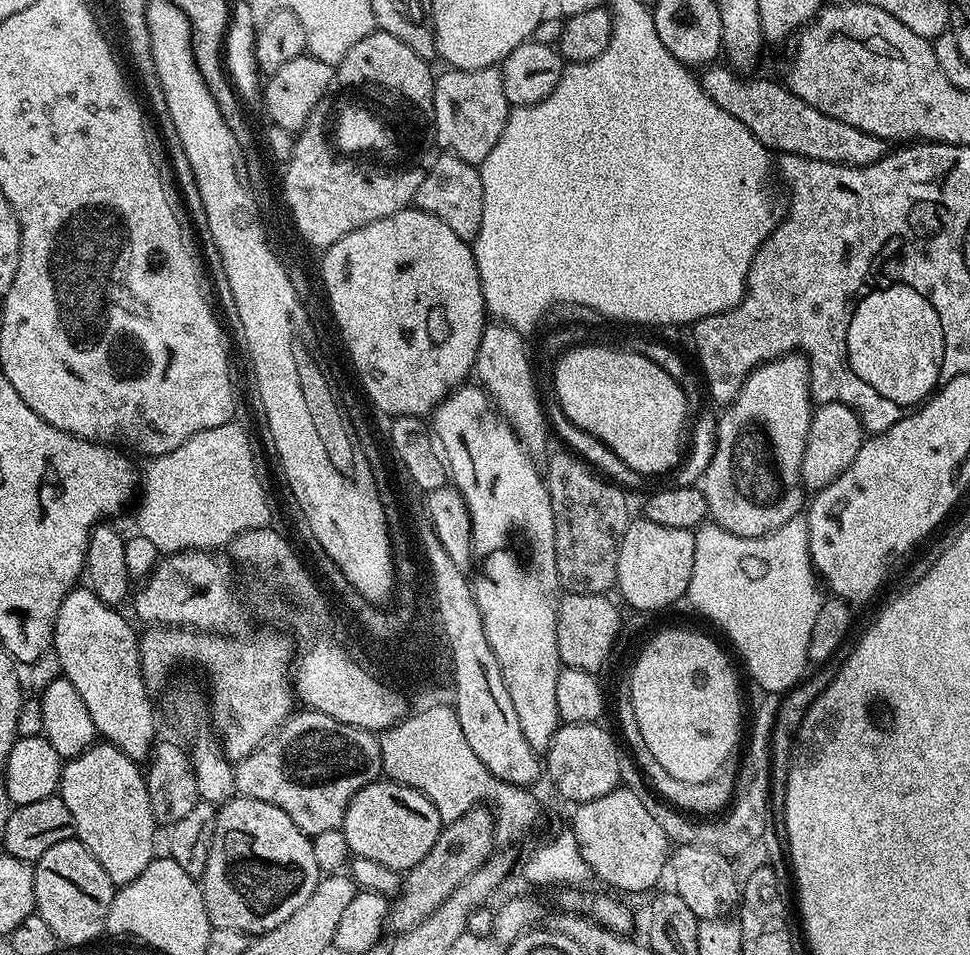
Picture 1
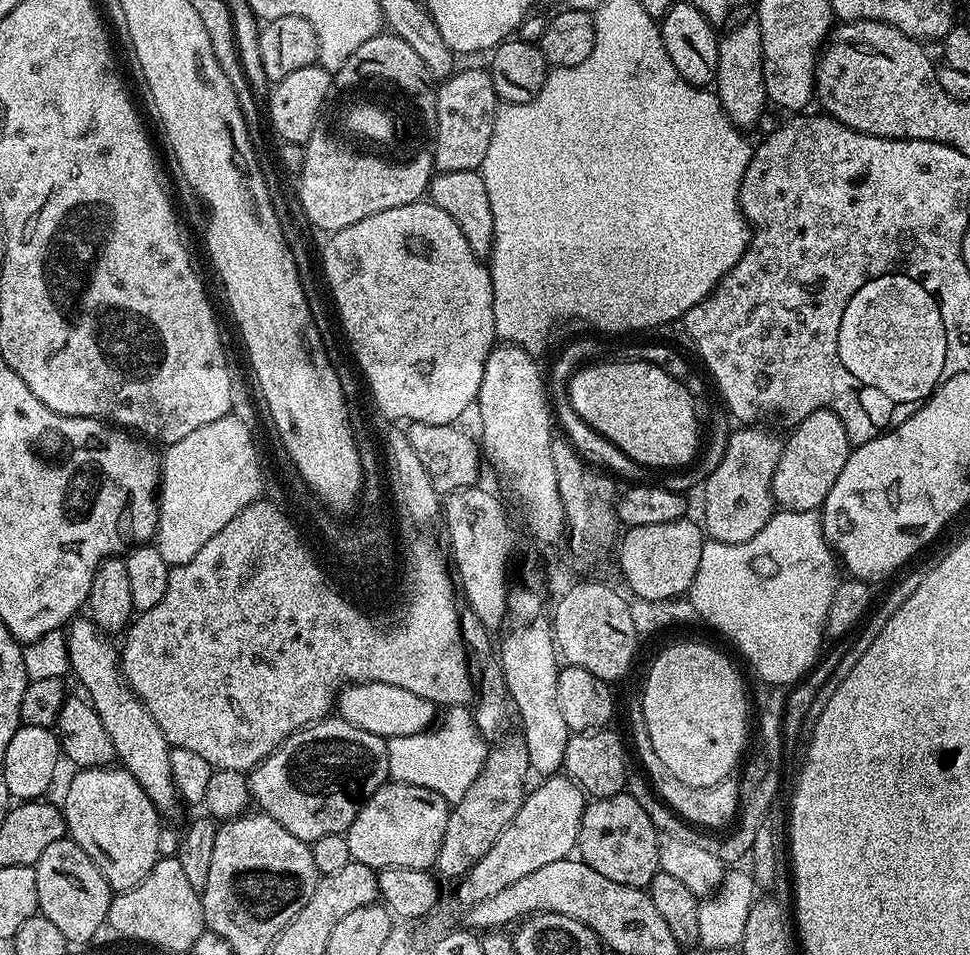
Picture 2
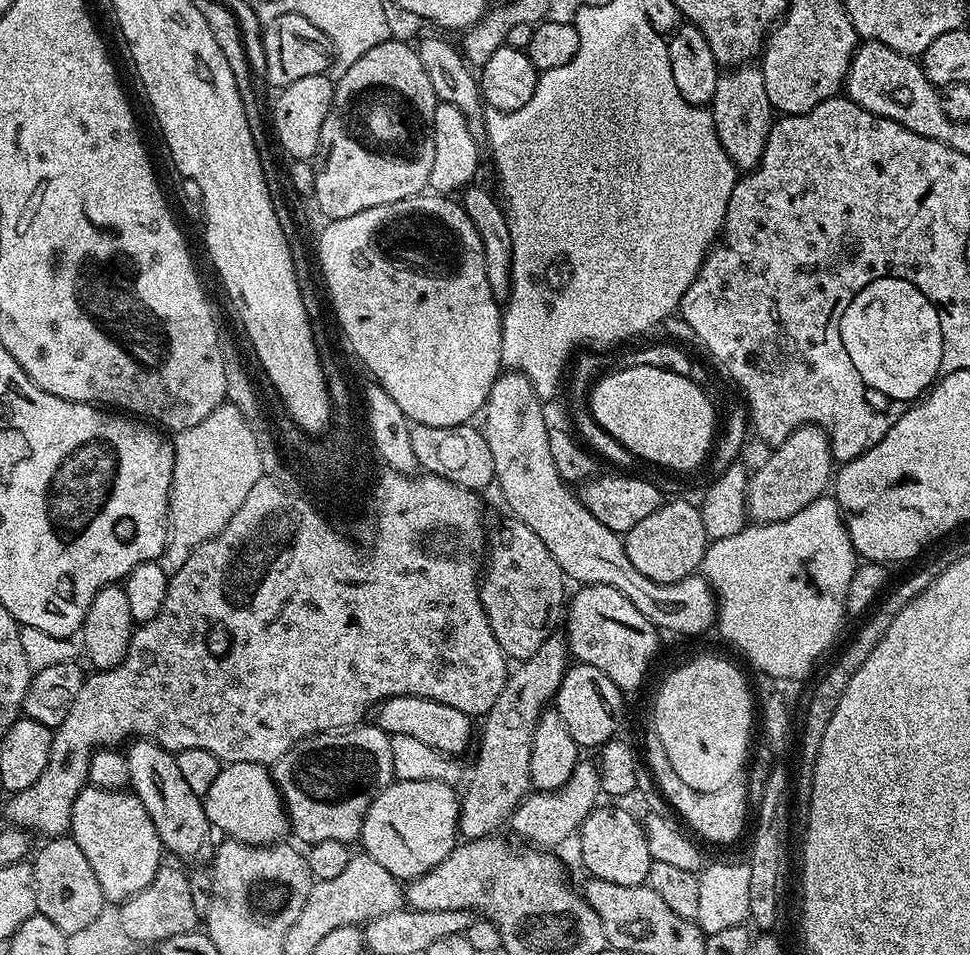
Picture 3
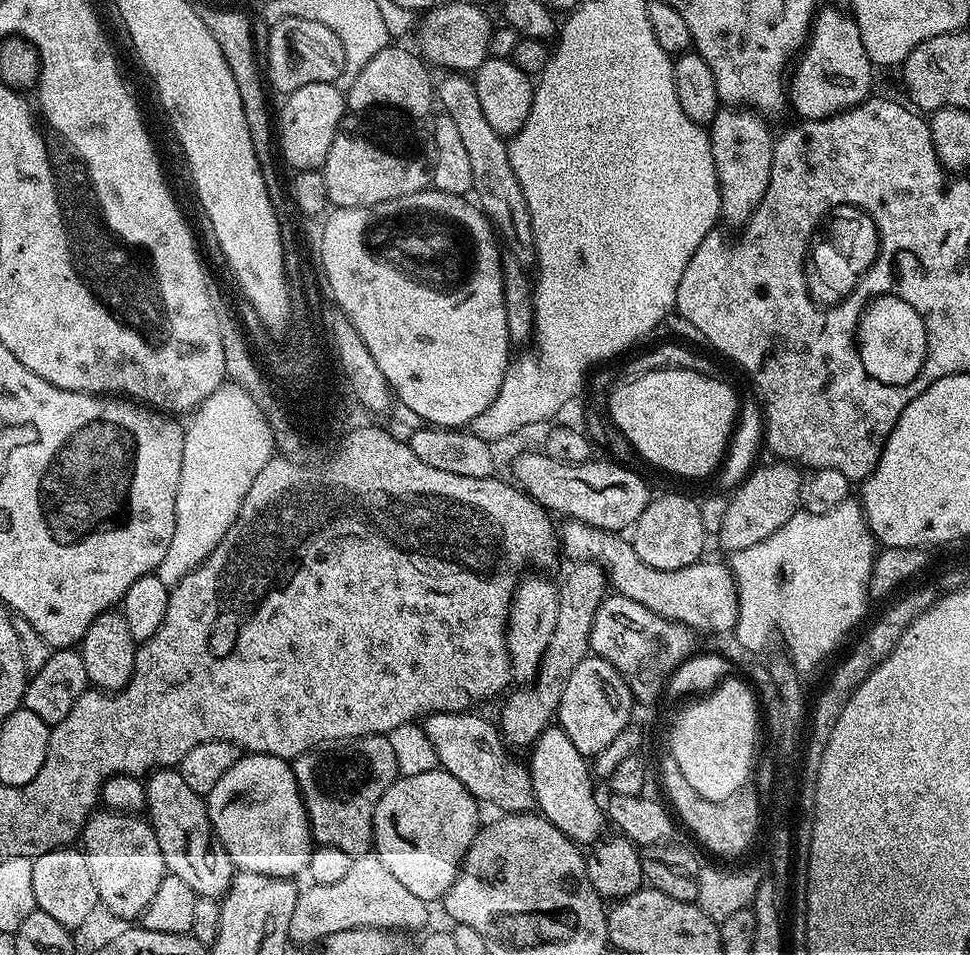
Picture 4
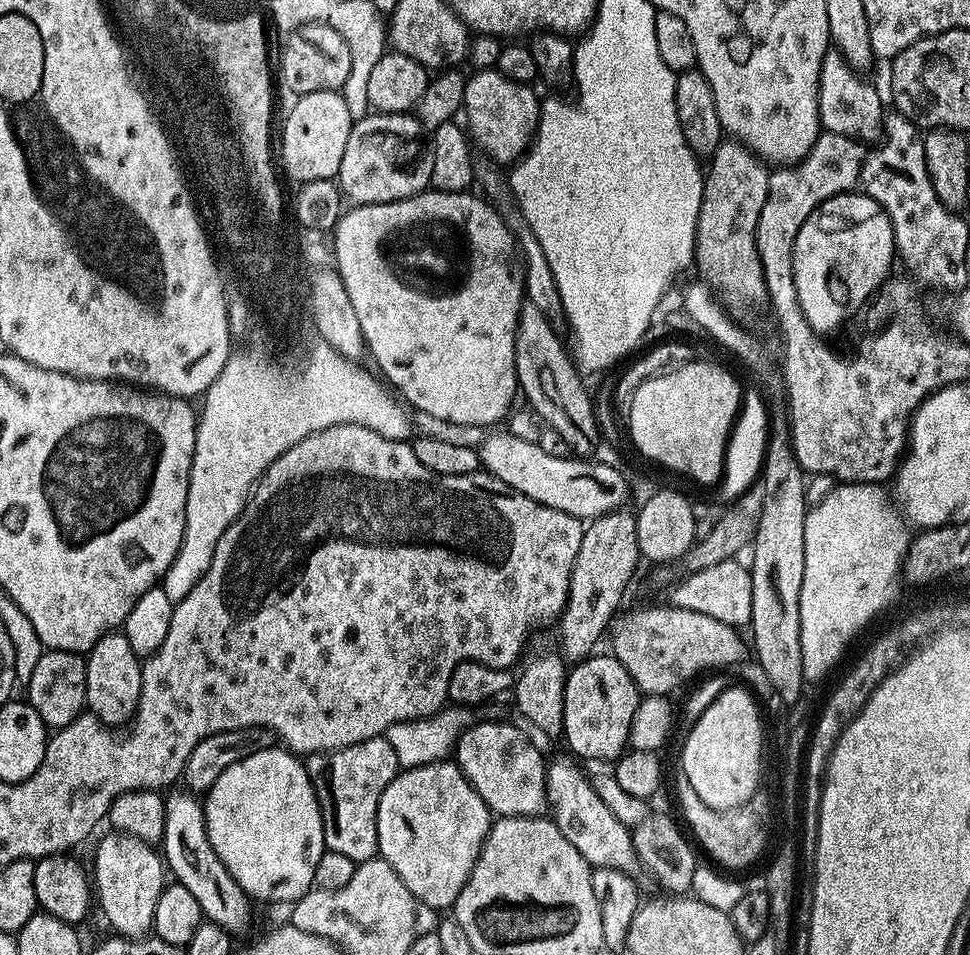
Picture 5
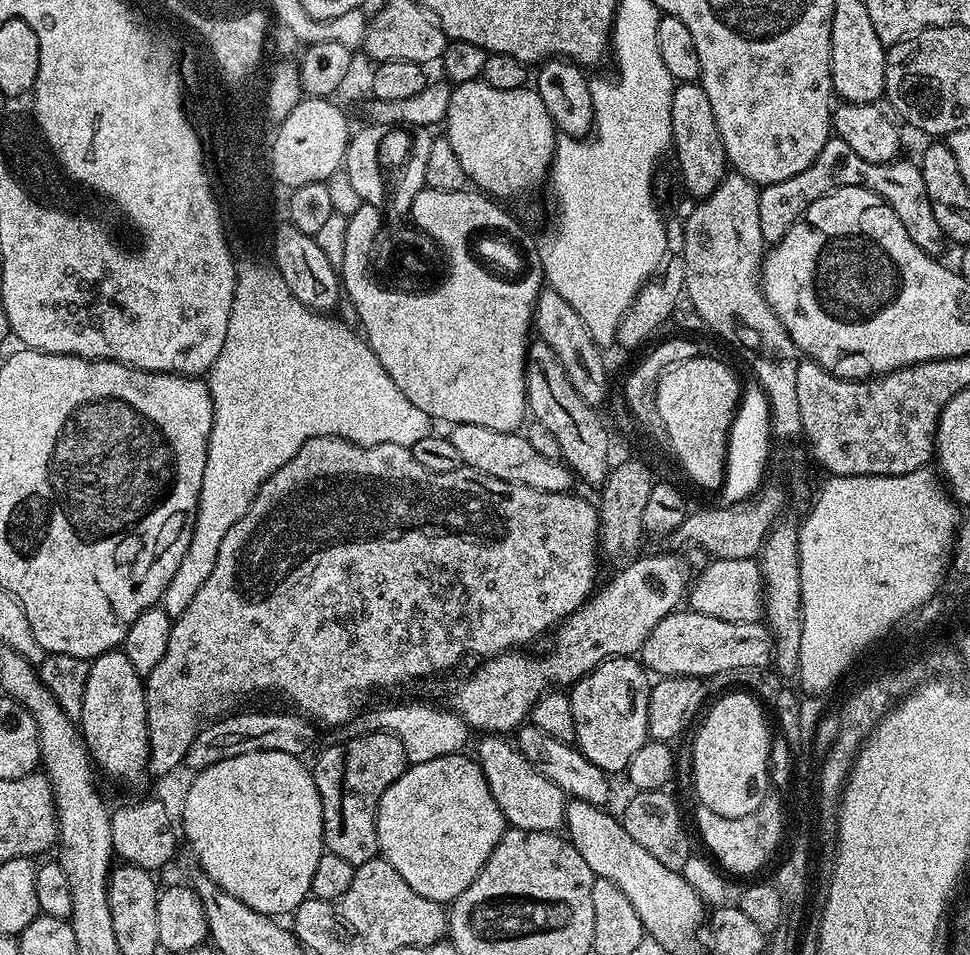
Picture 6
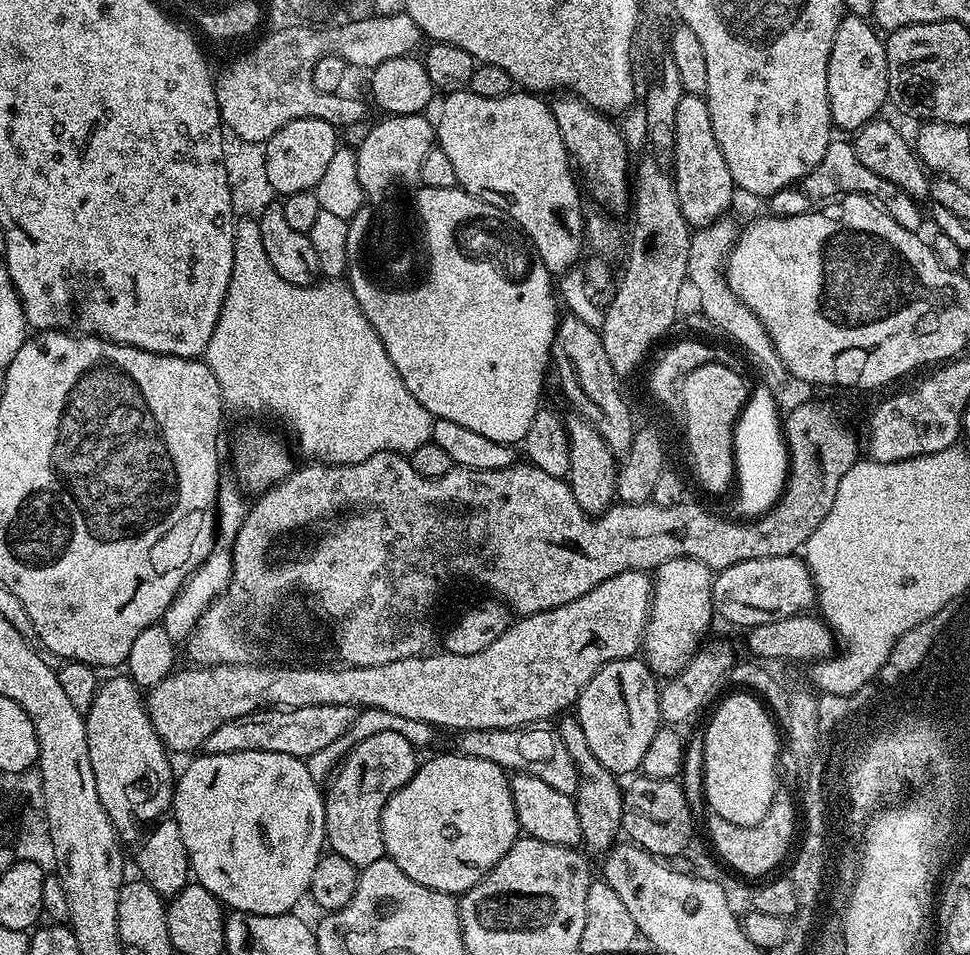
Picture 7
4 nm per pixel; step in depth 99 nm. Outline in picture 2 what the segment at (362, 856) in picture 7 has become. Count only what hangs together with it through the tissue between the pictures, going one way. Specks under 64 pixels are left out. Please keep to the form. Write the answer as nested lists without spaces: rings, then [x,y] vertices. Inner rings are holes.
[[[325,718],[316,721],[314,724],[309,724],[306,728],[299,728],[297,732],[290,734],[290,738],[286,738],[261,764],[257,764],[251,772],[247,773],[246,779],[251,799],[259,811],[266,813],[270,818],[274,818],[274,822],[278,822],[278,826],[286,826],[286,830],[290,830],[290,834],[294,834],[294,838],[311,842],[318,838],[326,838],[326,834],[347,833],[348,828],[358,814],[361,804],[369,800],[384,784],[389,783],[388,745],[383,736],[370,734],[370,730],[362,730],[358,726],[350,726],[350,722],[339,718]]]

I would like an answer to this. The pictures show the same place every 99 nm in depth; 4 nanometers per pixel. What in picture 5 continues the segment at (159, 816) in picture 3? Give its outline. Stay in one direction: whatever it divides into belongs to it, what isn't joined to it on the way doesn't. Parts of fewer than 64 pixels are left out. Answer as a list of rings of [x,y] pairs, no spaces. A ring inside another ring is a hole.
[[[180,790],[177,796],[168,796],[164,802],[164,839],[162,841],[162,859],[167,871],[174,875],[175,883],[186,886],[190,894],[194,894],[194,899],[198,901],[198,906],[204,911],[204,919],[209,924],[222,926],[222,930],[229,934],[244,932],[248,928],[248,923],[252,920],[252,908],[250,897],[244,893],[242,886],[234,882],[230,870],[222,866],[222,858],[214,854],[214,846],[210,846],[208,831],[204,825],[204,805],[195,795],[187,791]]]

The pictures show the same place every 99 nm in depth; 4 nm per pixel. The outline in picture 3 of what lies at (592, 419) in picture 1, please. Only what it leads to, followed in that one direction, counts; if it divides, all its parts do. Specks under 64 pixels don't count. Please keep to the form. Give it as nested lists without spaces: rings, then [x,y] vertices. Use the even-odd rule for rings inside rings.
[[[637,364],[623,367],[601,380],[599,377],[592,385],[591,412],[598,426],[607,434],[612,434],[641,461],[649,460],[652,464],[661,464],[676,472],[688,472],[698,467],[707,456],[709,459],[718,436],[718,420],[716,424],[716,408],[704,393],[705,389],[690,378],[682,378],[682,374],[674,374],[670,370]]]

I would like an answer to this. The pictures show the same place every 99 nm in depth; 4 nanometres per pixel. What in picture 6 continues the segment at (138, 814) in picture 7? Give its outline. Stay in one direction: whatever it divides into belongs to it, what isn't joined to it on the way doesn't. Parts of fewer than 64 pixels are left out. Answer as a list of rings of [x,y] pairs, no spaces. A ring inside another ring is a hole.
[[[123,650],[107,652],[91,661],[78,727],[99,771],[101,768],[110,779],[122,784],[143,782],[144,771],[147,773],[150,768],[146,684]]]

